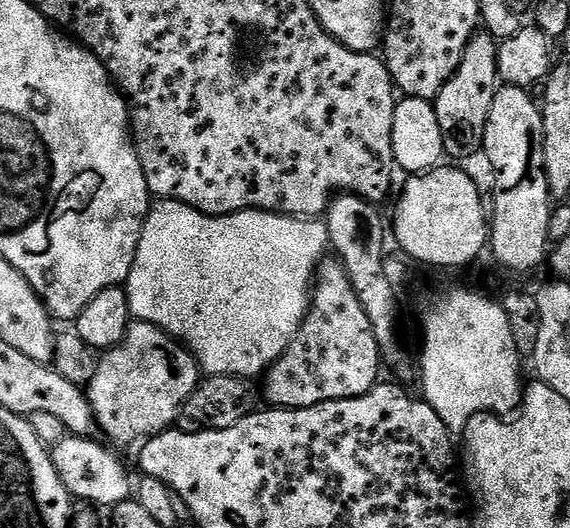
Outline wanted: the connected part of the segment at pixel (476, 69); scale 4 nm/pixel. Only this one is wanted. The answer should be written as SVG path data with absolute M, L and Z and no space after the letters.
M486 30L476 31L469 46L465 46L461 66L433 101L437 122L441 126L443 150L448 157L467 160L470 156L480 155L485 122L489 122L489 106L493 106L493 98L501 84L497 70L498 53L499 45L495 37Z

